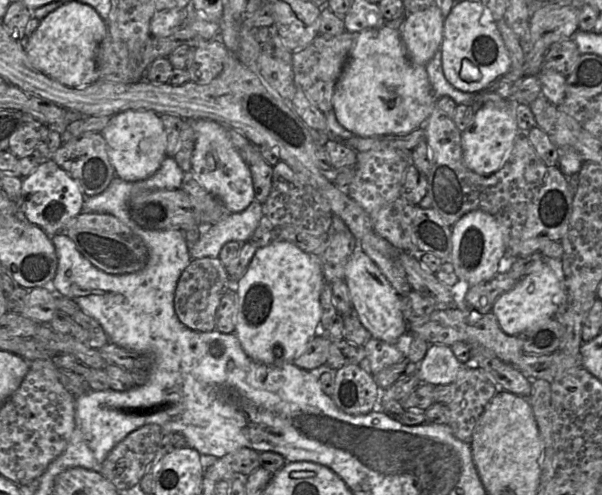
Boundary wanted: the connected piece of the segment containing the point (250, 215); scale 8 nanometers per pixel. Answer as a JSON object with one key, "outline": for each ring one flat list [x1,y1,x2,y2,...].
{"outline":[[253,201,245,210,230,213,214,225,200,224,199,239,189,245,191,259,218,257,221,248,229,241,241,244,249,241,263,220,263,204]]}

